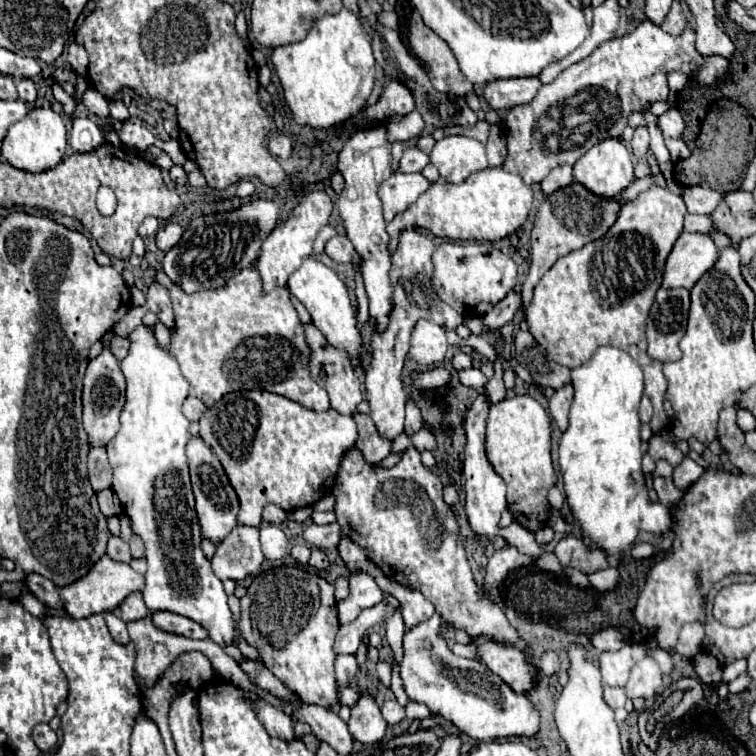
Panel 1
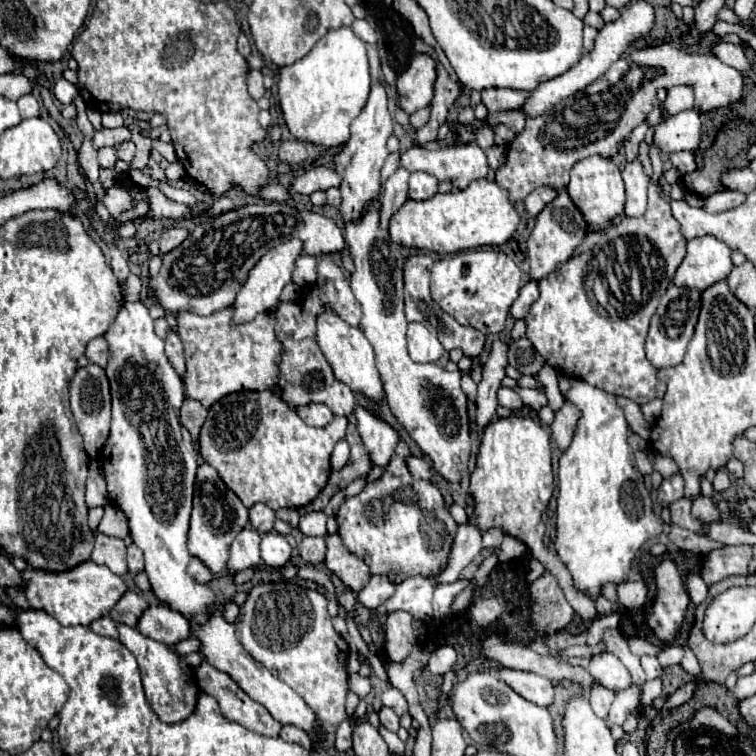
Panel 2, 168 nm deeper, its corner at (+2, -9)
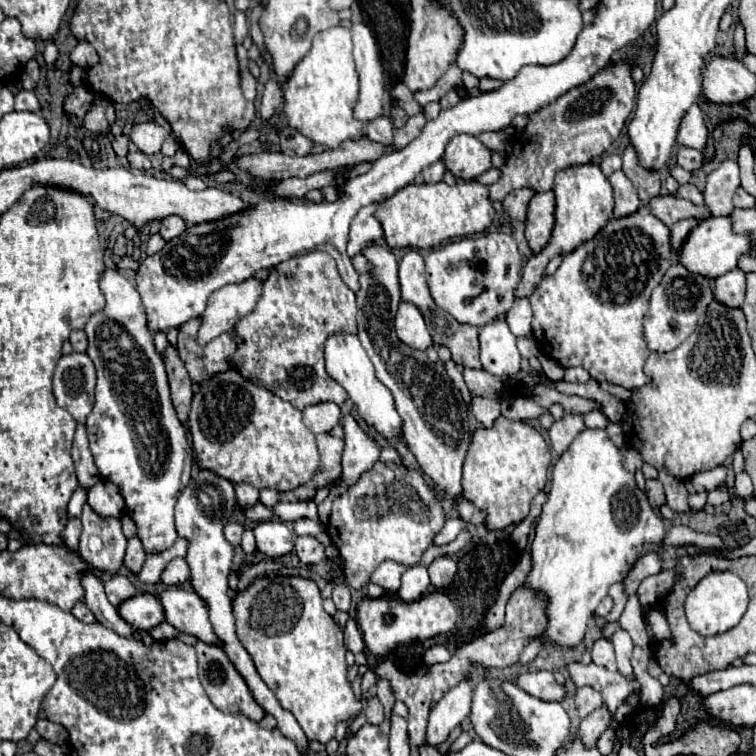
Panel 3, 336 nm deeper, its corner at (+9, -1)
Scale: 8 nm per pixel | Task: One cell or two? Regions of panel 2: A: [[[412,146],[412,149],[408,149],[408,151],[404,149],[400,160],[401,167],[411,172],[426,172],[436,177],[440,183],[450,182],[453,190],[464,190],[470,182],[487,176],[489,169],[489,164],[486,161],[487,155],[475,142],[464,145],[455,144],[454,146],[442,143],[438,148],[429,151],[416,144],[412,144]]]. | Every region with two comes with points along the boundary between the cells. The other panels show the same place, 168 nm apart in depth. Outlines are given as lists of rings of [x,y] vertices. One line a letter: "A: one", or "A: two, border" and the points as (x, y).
A: one

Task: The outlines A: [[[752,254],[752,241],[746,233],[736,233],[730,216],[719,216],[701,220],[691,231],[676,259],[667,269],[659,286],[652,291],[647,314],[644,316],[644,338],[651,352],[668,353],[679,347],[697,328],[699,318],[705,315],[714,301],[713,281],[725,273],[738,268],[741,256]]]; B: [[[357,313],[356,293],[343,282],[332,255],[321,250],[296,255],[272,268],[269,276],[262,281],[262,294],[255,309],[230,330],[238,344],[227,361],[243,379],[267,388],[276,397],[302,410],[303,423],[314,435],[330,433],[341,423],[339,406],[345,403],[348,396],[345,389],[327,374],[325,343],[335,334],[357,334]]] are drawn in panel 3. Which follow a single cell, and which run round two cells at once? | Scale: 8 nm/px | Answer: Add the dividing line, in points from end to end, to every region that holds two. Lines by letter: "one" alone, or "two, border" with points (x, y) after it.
A: two, border (676, 257), (688, 270), (702, 274), (712, 281)
B: two, border (338, 406), (332, 401), (323, 401), (308, 404), (302, 410)

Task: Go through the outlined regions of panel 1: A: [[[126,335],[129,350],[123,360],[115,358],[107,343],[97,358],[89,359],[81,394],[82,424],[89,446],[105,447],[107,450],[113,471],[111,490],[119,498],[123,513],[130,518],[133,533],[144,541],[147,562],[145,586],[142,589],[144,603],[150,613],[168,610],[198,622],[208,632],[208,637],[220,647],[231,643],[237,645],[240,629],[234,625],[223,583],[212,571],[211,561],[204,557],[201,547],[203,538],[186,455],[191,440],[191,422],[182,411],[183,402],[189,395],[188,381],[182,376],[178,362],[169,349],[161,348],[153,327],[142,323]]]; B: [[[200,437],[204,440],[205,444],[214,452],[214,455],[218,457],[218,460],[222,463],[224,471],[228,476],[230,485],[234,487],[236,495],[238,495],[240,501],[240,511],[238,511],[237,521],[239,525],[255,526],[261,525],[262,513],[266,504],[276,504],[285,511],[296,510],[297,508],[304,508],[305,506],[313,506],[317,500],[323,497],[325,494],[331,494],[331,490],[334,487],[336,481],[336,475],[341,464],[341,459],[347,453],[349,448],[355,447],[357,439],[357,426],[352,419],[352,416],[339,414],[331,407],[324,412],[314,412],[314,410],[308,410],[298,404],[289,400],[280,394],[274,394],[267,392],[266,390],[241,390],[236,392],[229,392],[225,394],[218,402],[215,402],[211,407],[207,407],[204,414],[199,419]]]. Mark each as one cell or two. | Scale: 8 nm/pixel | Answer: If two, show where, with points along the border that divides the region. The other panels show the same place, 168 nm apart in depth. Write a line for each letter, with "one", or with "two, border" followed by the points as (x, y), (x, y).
A: two, border (120, 361), (119, 370), (125, 382), (124, 402), (119, 413), (119, 428), (105, 447)
B: one

